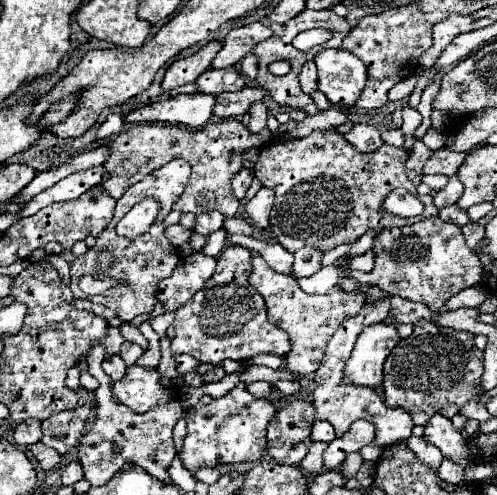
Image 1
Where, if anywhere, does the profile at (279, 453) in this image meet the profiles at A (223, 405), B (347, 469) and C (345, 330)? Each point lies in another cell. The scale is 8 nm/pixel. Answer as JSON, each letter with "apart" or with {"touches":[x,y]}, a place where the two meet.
{"A":{"touches":[269,421]},"B":"apart","C":{"touches":[315,409]}}

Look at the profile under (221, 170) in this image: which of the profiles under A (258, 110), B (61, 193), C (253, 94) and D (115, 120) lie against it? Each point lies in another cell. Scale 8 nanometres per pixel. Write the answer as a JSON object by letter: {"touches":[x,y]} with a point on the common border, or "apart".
{"A":{"touches":[251,133]},"B":{"touches":[104,176]},"C":{"touches":[226,119]},"D":{"touches":[112,136]}}

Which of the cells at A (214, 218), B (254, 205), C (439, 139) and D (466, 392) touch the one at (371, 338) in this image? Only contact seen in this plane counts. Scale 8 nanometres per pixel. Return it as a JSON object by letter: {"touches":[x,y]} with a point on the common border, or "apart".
{"A":"apart","B":"apart","C":"apart","D":{"touches":[385,361]}}

